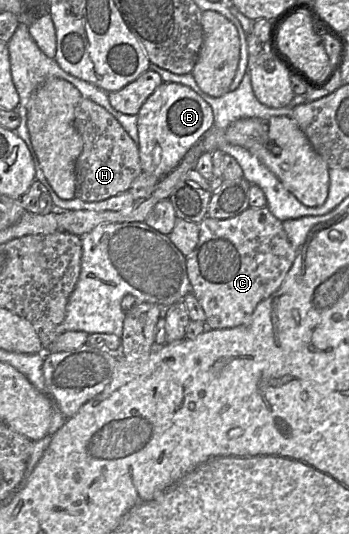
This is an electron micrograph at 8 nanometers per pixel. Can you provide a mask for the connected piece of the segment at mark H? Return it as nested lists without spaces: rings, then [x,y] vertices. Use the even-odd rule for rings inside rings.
[[[82,97],[78,103],[75,109],[74,125],[83,141],[83,149],[75,165],[75,198],[86,202],[98,202],[127,191],[142,172],[138,144],[133,141],[115,117],[88,98]]]

